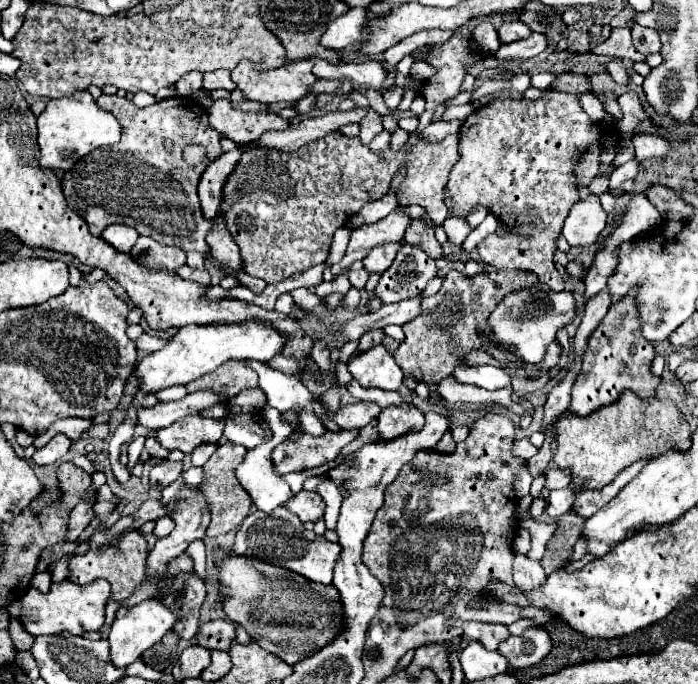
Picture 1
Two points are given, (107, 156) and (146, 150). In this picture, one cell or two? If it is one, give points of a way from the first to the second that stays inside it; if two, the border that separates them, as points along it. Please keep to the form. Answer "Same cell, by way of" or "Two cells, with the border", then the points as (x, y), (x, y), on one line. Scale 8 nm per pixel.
Same cell, by way of (129, 159)

